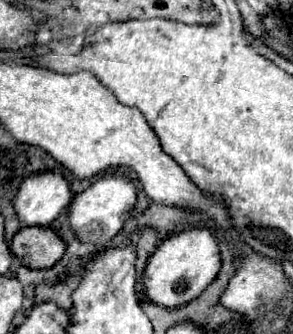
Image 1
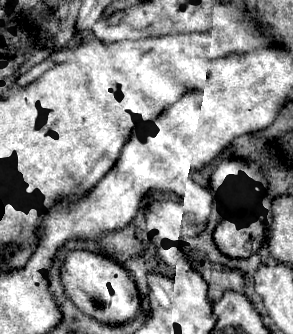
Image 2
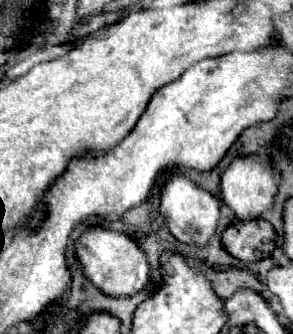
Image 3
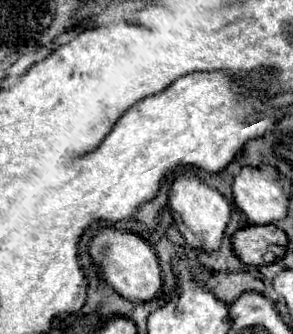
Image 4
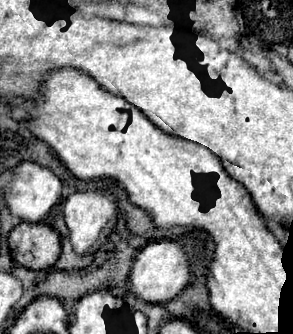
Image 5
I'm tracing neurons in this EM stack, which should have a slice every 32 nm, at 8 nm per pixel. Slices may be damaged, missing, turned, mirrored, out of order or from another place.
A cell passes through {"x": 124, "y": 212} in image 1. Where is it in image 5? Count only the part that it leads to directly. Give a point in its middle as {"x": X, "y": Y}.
{"x": 91, "y": 216}

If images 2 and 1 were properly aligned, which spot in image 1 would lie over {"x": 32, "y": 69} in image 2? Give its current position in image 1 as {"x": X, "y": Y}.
{"x": 281, "y": 57}

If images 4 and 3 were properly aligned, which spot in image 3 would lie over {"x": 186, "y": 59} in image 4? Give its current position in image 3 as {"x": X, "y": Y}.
{"x": 198, "y": 47}

